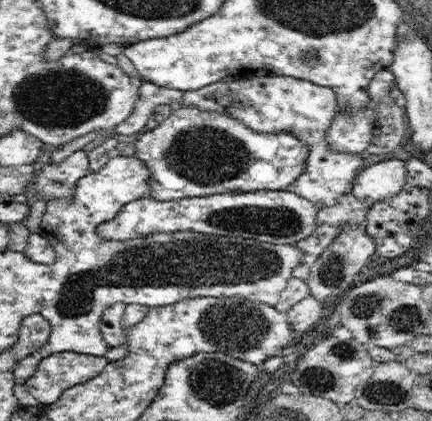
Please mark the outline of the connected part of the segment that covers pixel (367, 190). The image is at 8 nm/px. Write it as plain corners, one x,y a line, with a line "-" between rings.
397,158
384,159
363,167
353,179
352,194
369,206
373,202
397,195
405,185
405,161

